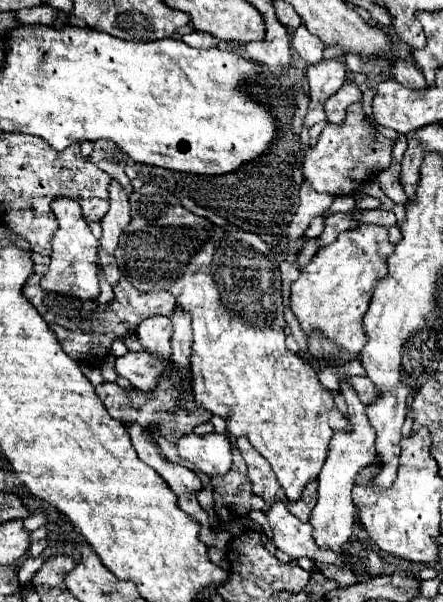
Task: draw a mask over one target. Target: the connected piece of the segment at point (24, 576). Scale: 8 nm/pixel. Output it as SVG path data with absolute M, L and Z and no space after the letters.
M28 557L28 559L24 561L24 565L20 567L20 571L18 571L20 583L22 583L22 585L28 583L28 581L32 579L32 575L42 567L42 563L44 563L44 557Z

